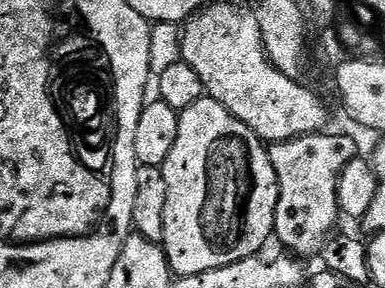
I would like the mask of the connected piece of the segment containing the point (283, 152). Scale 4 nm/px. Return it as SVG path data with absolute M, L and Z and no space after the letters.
M309 133L303 137L294 137L290 141L280 141L269 146L270 158L278 176L278 202L276 203L276 219L274 220L274 237L283 245L283 250L297 255L299 258L314 257L323 252L338 225L340 210L338 207L338 176L342 169L359 156L358 141L346 133Z

